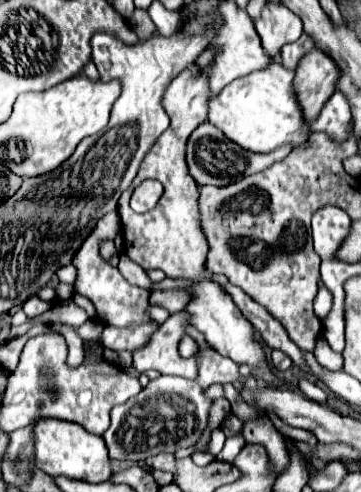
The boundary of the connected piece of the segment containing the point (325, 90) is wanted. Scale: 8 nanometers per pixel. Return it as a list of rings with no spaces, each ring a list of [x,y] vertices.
[[[313,49],[307,53],[295,69],[295,95],[299,95],[299,107],[303,107],[303,119],[309,123],[317,119],[323,103],[333,95],[339,69],[333,59],[323,51]]]

